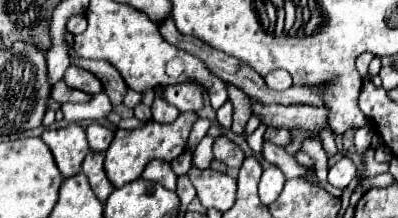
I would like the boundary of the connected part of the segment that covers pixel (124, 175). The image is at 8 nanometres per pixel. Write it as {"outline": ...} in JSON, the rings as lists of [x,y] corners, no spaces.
{"outline":[[[181,112],[177,116],[177,120],[171,124],[161,124],[161,122],[149,120],[149,122],[145,122],[145,126],[141,126],[137,130],[117,130],[109,150],[105,152],[105,172],[107,172],[109,180],[113,182],[113,186],[119,188],[131,180],[137,180],[151,160],[173,162],[177,156],[181,156],[181,152],[187,146],[187,138],[189,138],[189,132],[191,132],[191,126],[195,120],[197,120],[195,112]]]}

